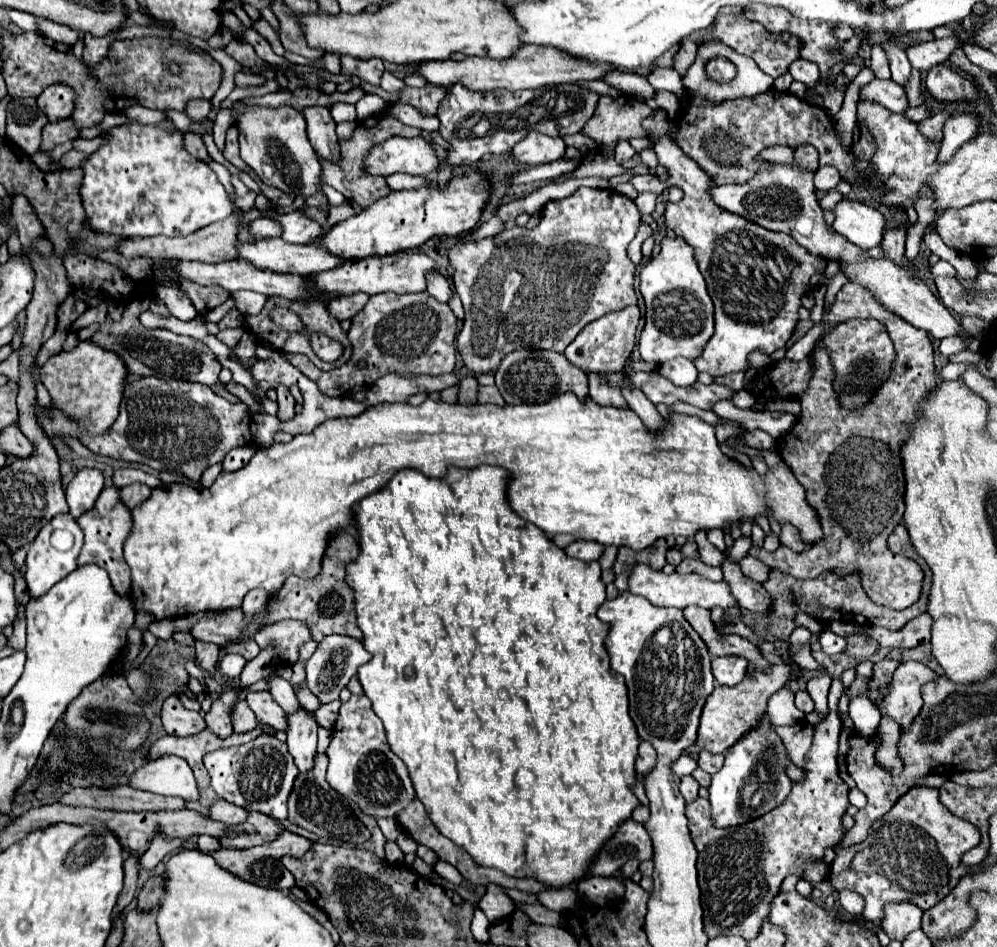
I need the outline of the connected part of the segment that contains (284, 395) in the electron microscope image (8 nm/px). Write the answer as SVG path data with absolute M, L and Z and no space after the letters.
M278 386L276 388L276 392L278 392L278 420L290 420L292 416L294 416L294 398L290 396L290 392L288 392L288 388L286 386Z

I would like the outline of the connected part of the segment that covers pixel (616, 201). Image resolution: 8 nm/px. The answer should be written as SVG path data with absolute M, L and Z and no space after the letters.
M578 188L572 196L568 198L562 198L562 200L552 200L552 202L546 202L544 208L542 208L542 220L536 228L532 230L524 230L520 226L512 228L512 230L504 230L496 236L490 236L490 238L482 238L482 240L472 240L472 242L466 242L462 246L454 246L448 254L450 258L450 264L454 268L454 274L452 274L452 280L454 280L454 286L456 286L456 292L462 300L462 306L464 306L464 326L458 334L458 340L456 340L456 348L464 360L464 366L468 370L472 370L474 374L484 374L484 372L490 372L490 370L496 370L500 360L512 352L512 350L520 350L520 348L546 348L546 350L554 350L554 352L564 352L566 346L578 336L578 332L602 318L604 314L608 312L616 312L616 310L622 310L626 306L634 306L638 302L636 298L636 292L634 292L634 272L636 272L636 266L634 262L628 258L628 244L634 240L636 232L638 232L638 222L640 222L640 210L638 206L634 204L634 200L614 192L614 190L596 190L596 188Z

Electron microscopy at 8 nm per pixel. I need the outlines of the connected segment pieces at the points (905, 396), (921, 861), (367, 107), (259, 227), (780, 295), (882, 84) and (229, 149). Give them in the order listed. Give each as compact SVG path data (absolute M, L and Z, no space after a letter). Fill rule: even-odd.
M850 282L844 284L838 290L838 294L834 296L834 302L830 304L828 312L830 314L826 318L826 328L824 328L822 336L818 338L816 350L812 354L814 374L808 382L806 392L800 398L800 404L802 404L800 420L794 424L794 428L788 434L784 434L782 438L776 440L776 446L778 446L782 460L790 466L790 470L794 472L798 482L804 486L808 502L814 506L814 510L822 518L824 540L810 546L810 550L804 550L802 554L796 554L790 548L782 546L776 552L766 552L764 548L750 548L750 556L762 560L768 568L776 568L780 572L792 574L794 578L802 578L802 580L816 578L826 570L834 570L834 572L842 572L842 574L858 572L858 576L862 576L862 588L866 588L866 594L876 604L882 604L882 606L888 606L894 610L904 610L918 600L920 590L922 590L924 572L910 558L894 556L886 546L886 538L896 528L896 524L902 522L902 514L904 514L904 476L902 476L902 472L898 472L898 468L900 468L898 452L900 452L902 440L908 438L908 428L906 428L908 422L906 420L914 420L918 416L918 400L922 400L924 394L928 394L930 388L934 388L938 384L936 370L934 370L934 350L932 350L930 338L924 330L914 328L912 324L908 324L906 320L896 316L894 312L886 312L886 308L882 308L882 304L878 304L874 300L874 296L870 296L870 292L866 292L866 288L862 288L860 284L850 284ZM852 318L874 318L880 324L884 324L888 336L894 342L894 350L896 350L894 362L896 364L890 370L886 384L882 384L878 388L878 392L874 392L874 400L870 400L870 404L866 404L866 408L848 410L838 404L838 398L836 398L836 392L832 386L834 368L830 364L828 352L820 346L820 342L822 342L824 334L828 334L836 324L852 320Z
M916 786L908 790L886 816L870 826L864 842L848 848L834 848L836 858L830 866L828 880L836 890L846 888L858 892L866 902L862 916L870 922L882 920L886 902L912 902L928 910L946 898L968 872L968 868L960 864L960 858L978 842L980 832L970 822L950 814L946 806L940 804L936 788ZM868 848L878 848L878 854L866 858L866 866L856 866L854 858Z
M362 96L358 102L356 102L356 110L358 110L358 120L362 118L368 118L368 116L374 116L378 114L380 110L384 110L386 102L380 98L380 96Z
M260 218L250 224L250 232L256 240L266 240L266 238L278 238L282 234L282 226L274 218Z
M654 112L642 126L658 136L652 150L658 162L668 168L668 184L684 192L680 202L666 204L666 228L674 230L676 236L684 238L694 248L694 256L716 308L716 332L694 364L700 372L712 376L746 372L750 366L750 352L762 350L772 354L786 346L798 324L800 298L808 292L812 280L816 280L818 286L820 274L826 270L826 260L822 256L812 256L796 240L790 242L788 234L770 232L742 216L718 208L718 204L710 200L710 176L666 136L670 128L666 112Z
M872 80L870 84L866 84L860 90L860 96L866 100L876 100L878 104L882 104L884 108L888 108L890 112L906 112L908 108L908 98L906 92L900 84L896 84L894 80Z
M230 126L228 128L228 132L226 132L226 148L224 148L224 158L230 162L230 164L234 164L236 168L240 168L242 172L246 172L246 174L250 174L252 178L256 176L256 172L250 172L252 168L250 166L246 166L246 162L240 158L240 154L238 154L238 128L236 126Z

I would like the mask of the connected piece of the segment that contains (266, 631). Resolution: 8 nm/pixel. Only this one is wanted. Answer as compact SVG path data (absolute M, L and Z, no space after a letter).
M282 620L270 628L266 626L256 632L254 640L258 642L260 650L268 648L270 644L278 644L278 660L292 666L298 658L298 646L310 640L310 630L298 620Z

